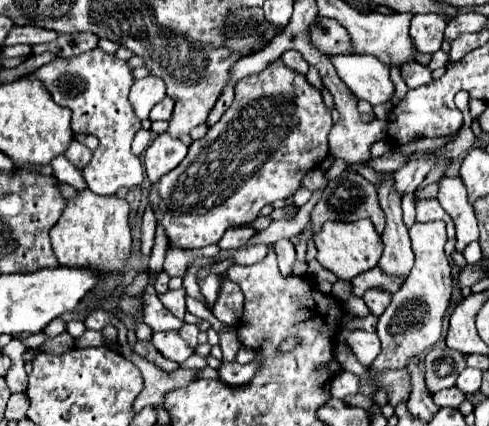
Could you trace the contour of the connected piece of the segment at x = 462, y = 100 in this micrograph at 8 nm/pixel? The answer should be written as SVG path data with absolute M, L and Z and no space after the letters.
M461 90L456 94L454 101L456 106L458 106L458 110L464 114L464 120L466 120L466 122L472 122L470 110L468 110L468 98L470 98L468 92Z

